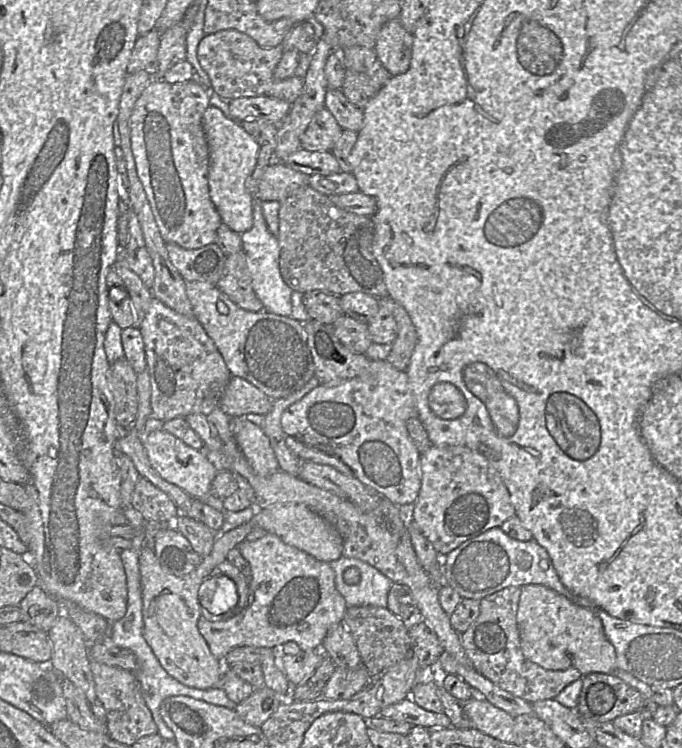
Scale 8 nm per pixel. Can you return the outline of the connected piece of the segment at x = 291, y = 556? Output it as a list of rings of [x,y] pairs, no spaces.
[[[268,532],[255,541],[243,540],[237,548],[251,568],[251,576],[248,579],[248,603],[245,608],[227,619],[209,621],[200,616],[198,630],[205,638],[211,653],[217,659],[223,660],[230,650],[238,646],[278,649],[289,641],[297,643],[302,651],[321,648],[328,632],[342,622],[348,609],[344,597],[336,589],[335,572],[331,564],[317,560]]]

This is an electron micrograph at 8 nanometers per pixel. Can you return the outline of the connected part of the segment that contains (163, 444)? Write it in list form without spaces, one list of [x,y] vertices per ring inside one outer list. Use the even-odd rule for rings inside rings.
[[[164,430],[151,432],[142,438],[142,443],[150,464],[164,480],[181,488],[192,498],[210,495],[210,486],[218,471],[200,450],[188,446]]]

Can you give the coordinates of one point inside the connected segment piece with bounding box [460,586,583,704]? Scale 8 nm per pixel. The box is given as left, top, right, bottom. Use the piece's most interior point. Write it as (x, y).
(492, 643)

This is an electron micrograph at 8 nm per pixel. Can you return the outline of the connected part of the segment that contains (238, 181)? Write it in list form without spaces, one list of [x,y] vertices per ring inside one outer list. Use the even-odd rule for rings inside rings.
[[[209,106],[202,118],[202,126],[209,148],[209,193],[222,223],[237,233],[243,233],[253,226],[254,195],[248,190],[246,180],[256,166],[259,145],[242,127],[239,121],[214,106]]]

